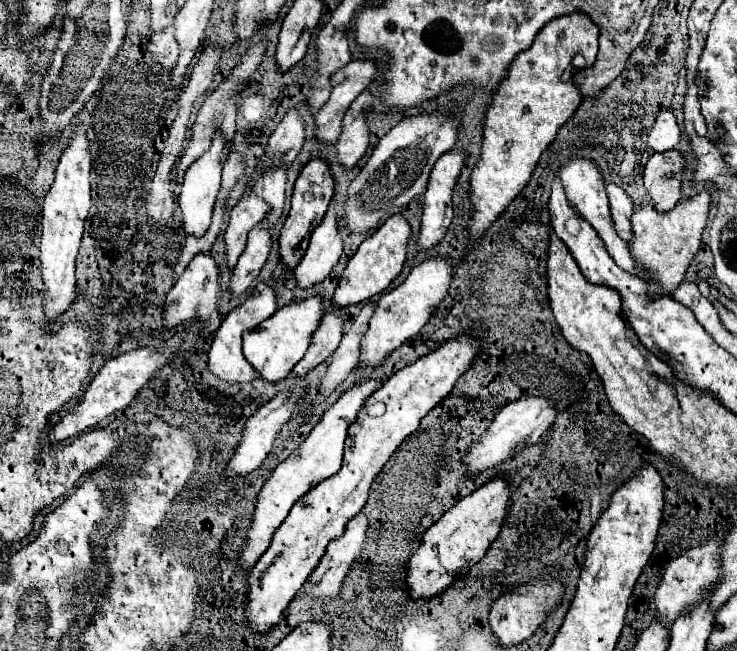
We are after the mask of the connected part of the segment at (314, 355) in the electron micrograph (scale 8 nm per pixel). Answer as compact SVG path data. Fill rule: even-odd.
M326 313L324 321L318 325L312 343L306 351L306 355L296 363L296 367L292 369L294 377L306 377L306 371L314 369L316 365L320 365L322 361L326 361L326 357L330 357L342 339L342 319L336 313Z

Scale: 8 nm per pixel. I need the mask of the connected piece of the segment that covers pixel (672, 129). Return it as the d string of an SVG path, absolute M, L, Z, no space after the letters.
M660 111L654 127L648 133L648 145L654 151L674 149L680 141L680 127L672 111Z

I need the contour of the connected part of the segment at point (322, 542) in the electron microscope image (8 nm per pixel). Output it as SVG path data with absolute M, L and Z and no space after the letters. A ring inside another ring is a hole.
M458 337L448 341L442 345L442 349L430 353L430 357L422 357L414 365L394 373L394 377L384 381L382 389L376 389L364 401L356 421L348 427L342 469L336 475L322 479L318 485L314 485L314 489L310 489L310 493L294 503L288 517L274 531L270 547L250 571L244 617L246 625L254 633L266 635L274 625L278 625L288 601L292 601L308 575L320 563L326 545L334 537L340 537L350 517L360 513L366 505L368 489L384 463L390 459L396 447L418 429L420 421L452 391L458 377L472 365L478 349L480 345L474 341L474 337Z

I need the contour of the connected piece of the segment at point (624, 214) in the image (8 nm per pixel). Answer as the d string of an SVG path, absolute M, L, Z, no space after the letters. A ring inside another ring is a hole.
M614 183L606 185L606 195L608 195L608 201L610 201L610 211L612 211L616 233L624 241L630 241L632 239L630 217L632 217L632 211L634 211L632 199L618 185L614 185Z

